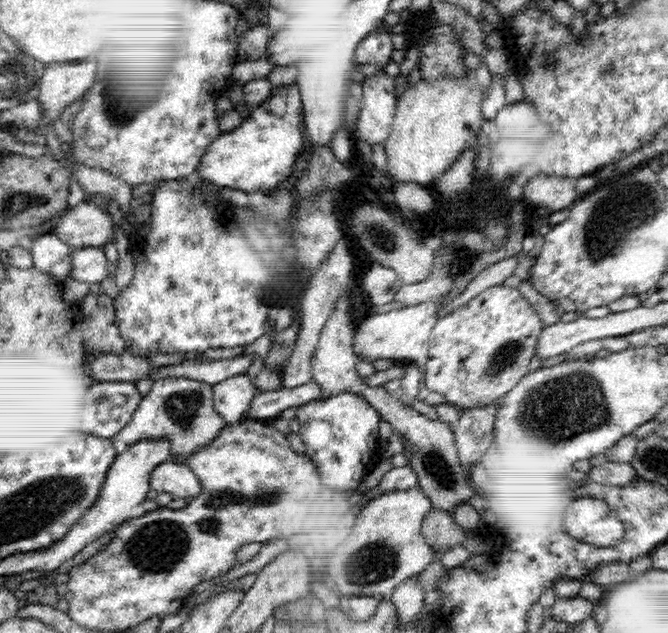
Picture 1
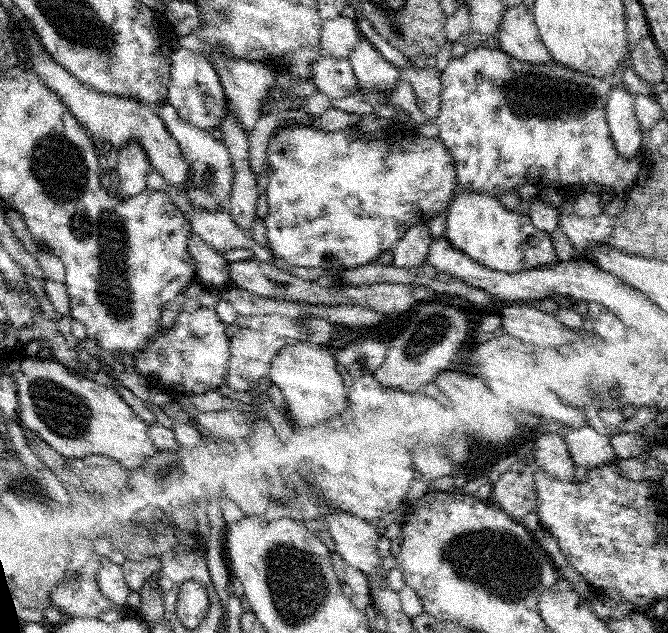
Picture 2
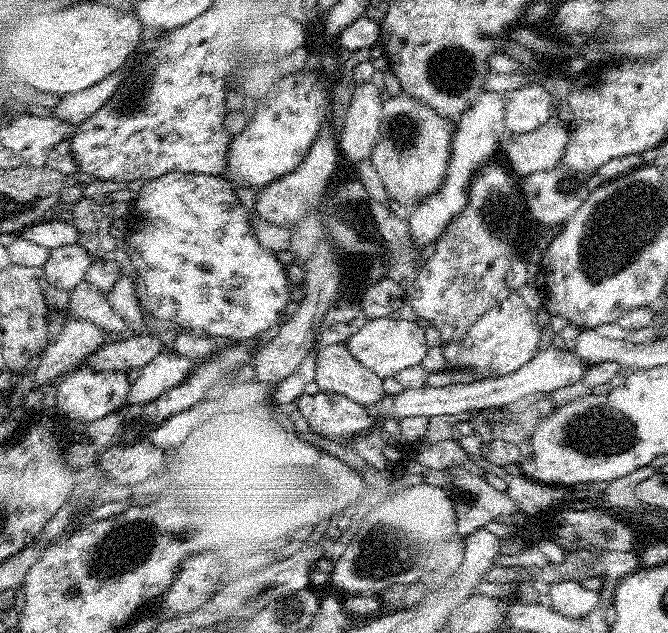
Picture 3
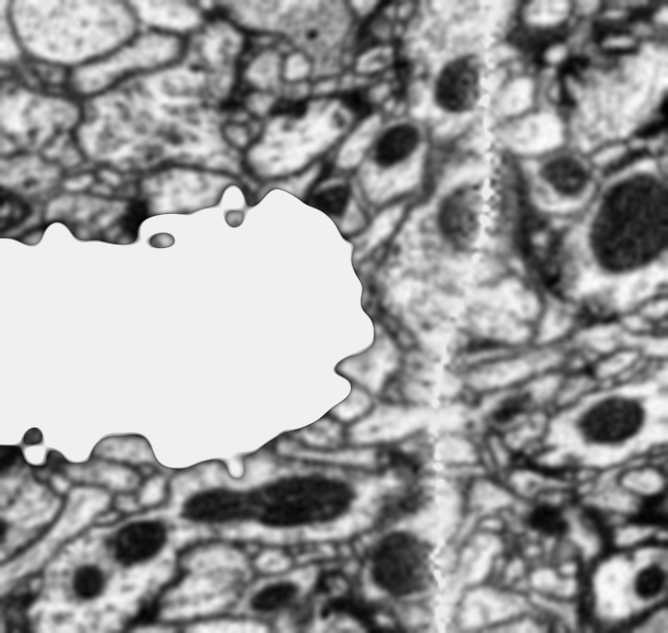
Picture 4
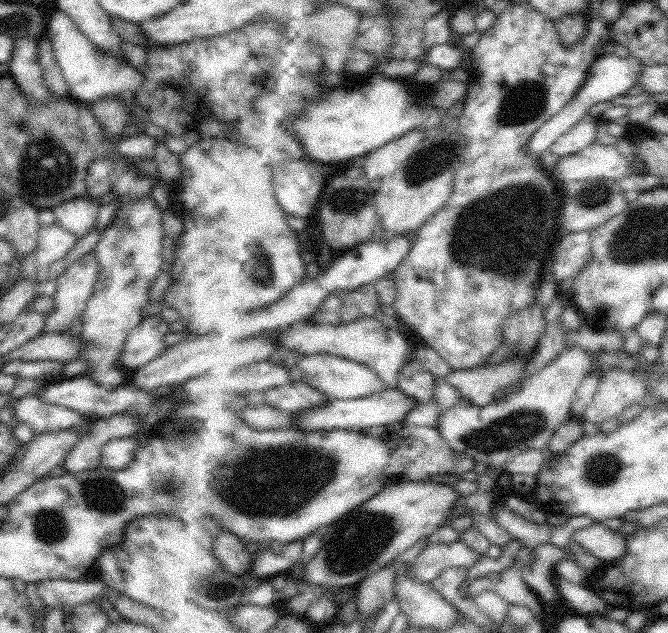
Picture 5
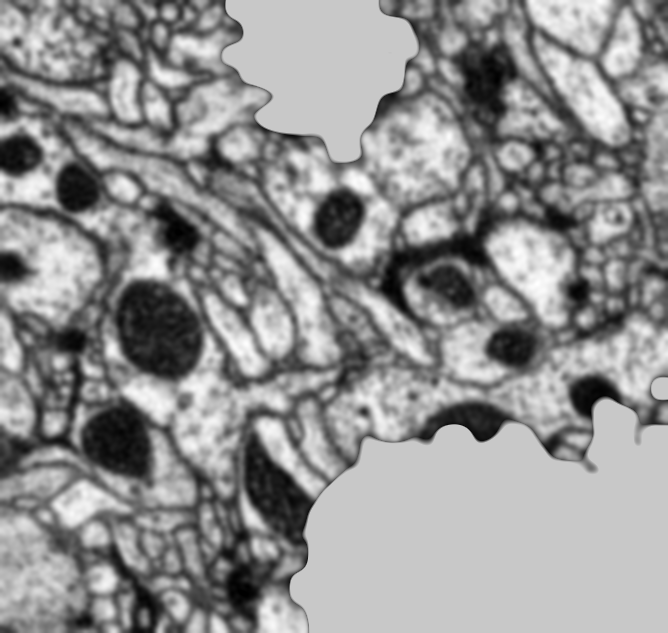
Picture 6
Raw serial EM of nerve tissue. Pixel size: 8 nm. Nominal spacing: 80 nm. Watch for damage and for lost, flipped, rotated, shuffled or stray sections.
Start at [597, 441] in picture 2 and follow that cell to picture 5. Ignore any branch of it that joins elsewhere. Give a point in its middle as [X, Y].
[579, 137]

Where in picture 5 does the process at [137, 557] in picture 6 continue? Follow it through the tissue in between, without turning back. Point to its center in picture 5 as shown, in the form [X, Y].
[434, 558]

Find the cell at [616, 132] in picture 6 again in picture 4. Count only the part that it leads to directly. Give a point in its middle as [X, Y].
[150, 50]

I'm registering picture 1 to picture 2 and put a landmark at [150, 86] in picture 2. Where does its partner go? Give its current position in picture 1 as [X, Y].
[91, 456]

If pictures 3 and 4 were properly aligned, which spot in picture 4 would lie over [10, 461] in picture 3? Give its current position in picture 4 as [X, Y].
[6, 476]

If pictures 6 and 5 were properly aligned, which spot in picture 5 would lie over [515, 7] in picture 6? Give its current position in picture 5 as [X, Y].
[131, 32]

